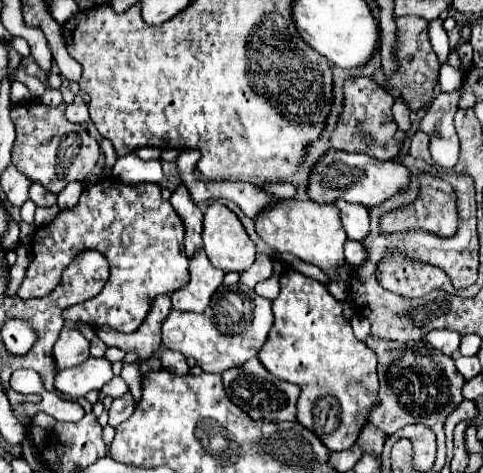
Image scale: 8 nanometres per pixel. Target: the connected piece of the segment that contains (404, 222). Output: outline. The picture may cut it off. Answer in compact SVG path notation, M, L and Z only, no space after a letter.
M423 174L419 180L421 180L421 196L409 205L406 205L405 208L387 212L381 218L381 228L385 232L417 228L417 230L433 232L437 236L453 236L457 232L459 216L457 216L457 198L455 198L455 192L453 192L451 184L445 186L445 180L433 178L433 176L427 176L427 174Z

